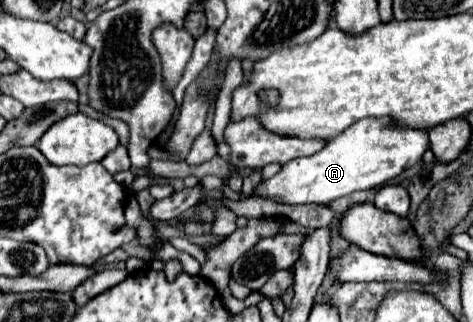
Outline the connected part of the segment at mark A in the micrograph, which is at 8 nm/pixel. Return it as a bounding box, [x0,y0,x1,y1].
[254,120,430,204]

